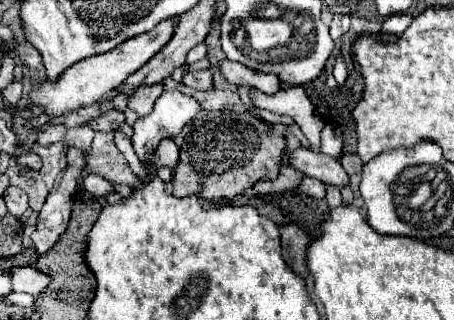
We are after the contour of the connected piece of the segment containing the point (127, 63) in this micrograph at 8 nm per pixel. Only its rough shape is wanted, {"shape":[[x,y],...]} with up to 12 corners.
{"shape":[[173,19],[109,53],[71,65],[29,93],[49,125],[43,147],[61,141],[57,123],[93,105],[141,69],[171,39]]}

